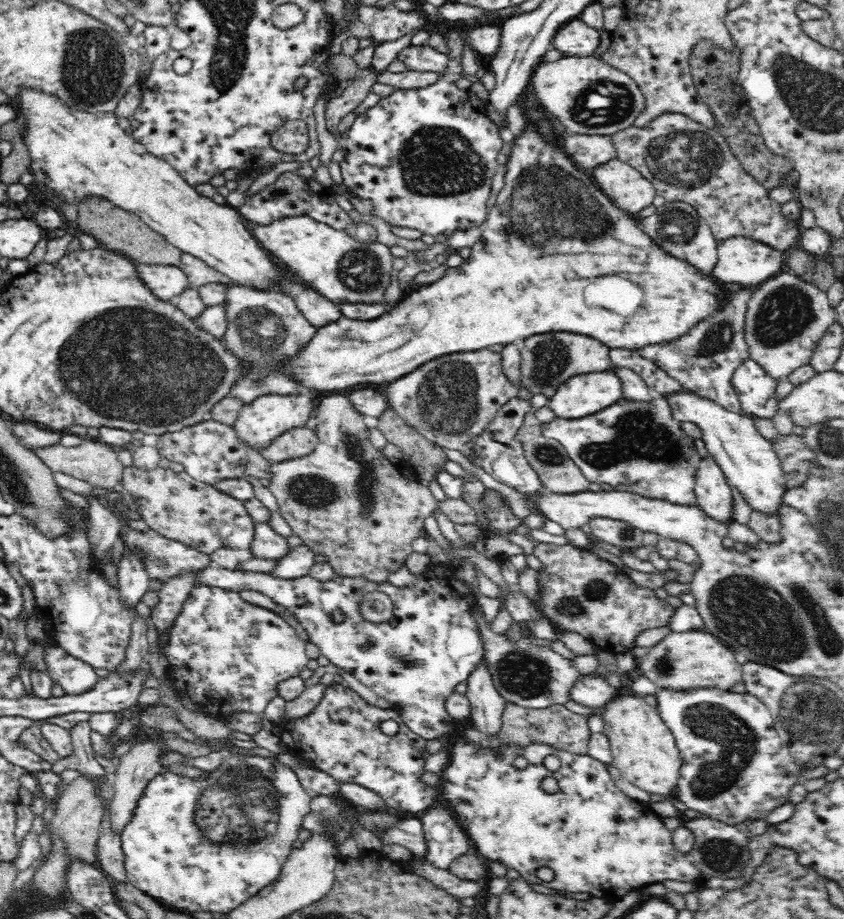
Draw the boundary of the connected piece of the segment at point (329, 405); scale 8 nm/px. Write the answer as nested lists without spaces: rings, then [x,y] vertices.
[[[342,394],[328,395],[322,398],[316,409],[317,427],[315,433],[319,441],[315,445],[315,449],[310,454],[301,457],[294,457],[290,460],[282,462],[271,462],[268,468],[268,478],[270,480],[269,490],[276,497],[279,513],[288,522],[293,529],[294,535],[300,537],[303,545],[314,549],[317,554],[327,557],[327,562],[336,570],[338,576],[364,576],[370,581],[386,581],[390,571],[400,570],[400,565],[405,565],[406,560],[414,553],[412,542],[418,538],[418,532],[424,528],[424,521],[432,516],[436,510],[442,511],[450,521],[457,525],[472,524],[475,525],[477,516],[475,510],[464,502],[461,498],[447,498],[444,501],[434,499],[434,495],[429,487],[420,483],[420,480],[405,474],[399,469],[398,463],[386,459],[382,450],[376,448],[371,440],[368,439],[367,426],[364,423],[364,417],[356,412],[352,405],[347,401],[347,396]]]

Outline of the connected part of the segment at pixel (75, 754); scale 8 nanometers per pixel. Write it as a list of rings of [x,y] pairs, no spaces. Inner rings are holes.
[[[89,721],[79,722],[76,726],[74,726],[74,728],[70,730],[72,752],[69,755],[60,756],[60,758],[55,763],[51,764],[51,770],[56,772],[57,774],[60,774],[60,776],[66,770],[74,770],[80,772],[80,774],[92,775],[94,777],[98,777],[98,780],[101,780],[101,795],[102,795],[102,799],[106,800],[106,812],[107,812],[107,806],[111,801],[113,795],[113,787],[111,786],[111,784],[108,783],[108,780],[106,779],[106,772],[104,771],[104,768],[100,765],[100,762],[96,760],[96,756],[94,756],[94,751],[91,745],[92,731],[93,730],[91,729]]]

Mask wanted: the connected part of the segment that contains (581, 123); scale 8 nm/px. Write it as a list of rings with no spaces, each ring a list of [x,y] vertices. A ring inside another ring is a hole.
[[[594,55],[542,62],[535,68],[531,81],[536,99],[548,114],[560,120],[566,134],[616,134],[633,126],[646,109],[646,98],[638,84],[628,74]]]

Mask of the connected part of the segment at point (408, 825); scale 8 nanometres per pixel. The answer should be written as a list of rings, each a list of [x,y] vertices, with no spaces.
[[[408,818],[403,820],[394,828],[390,828],[386,832],[389,842],[400,844],[404,848],[408,848],[413,856],[425,858],[428,854],[428,841],[424,835],[424,827],[418,818]]]

